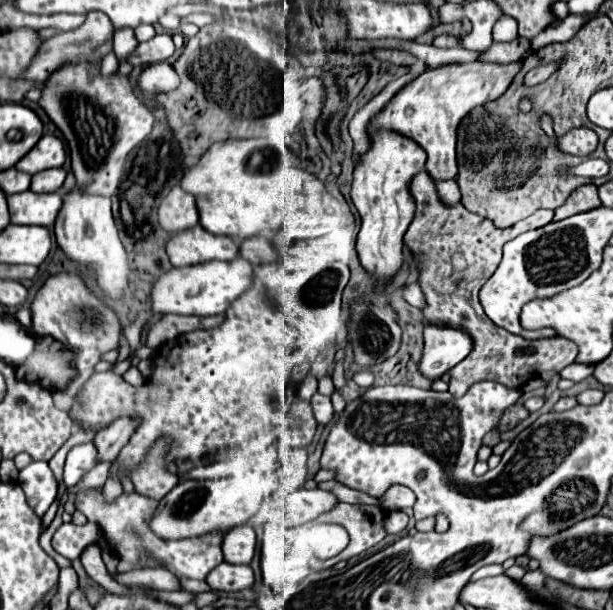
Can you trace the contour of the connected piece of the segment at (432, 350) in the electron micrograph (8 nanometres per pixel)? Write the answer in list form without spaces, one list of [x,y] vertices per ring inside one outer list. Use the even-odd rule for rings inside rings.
[[[426,326],[424,352],[420,362],[420,374],[438,380],[458,362],[462,362],[472,350],[472,340],[466,332],[454,328]]]

